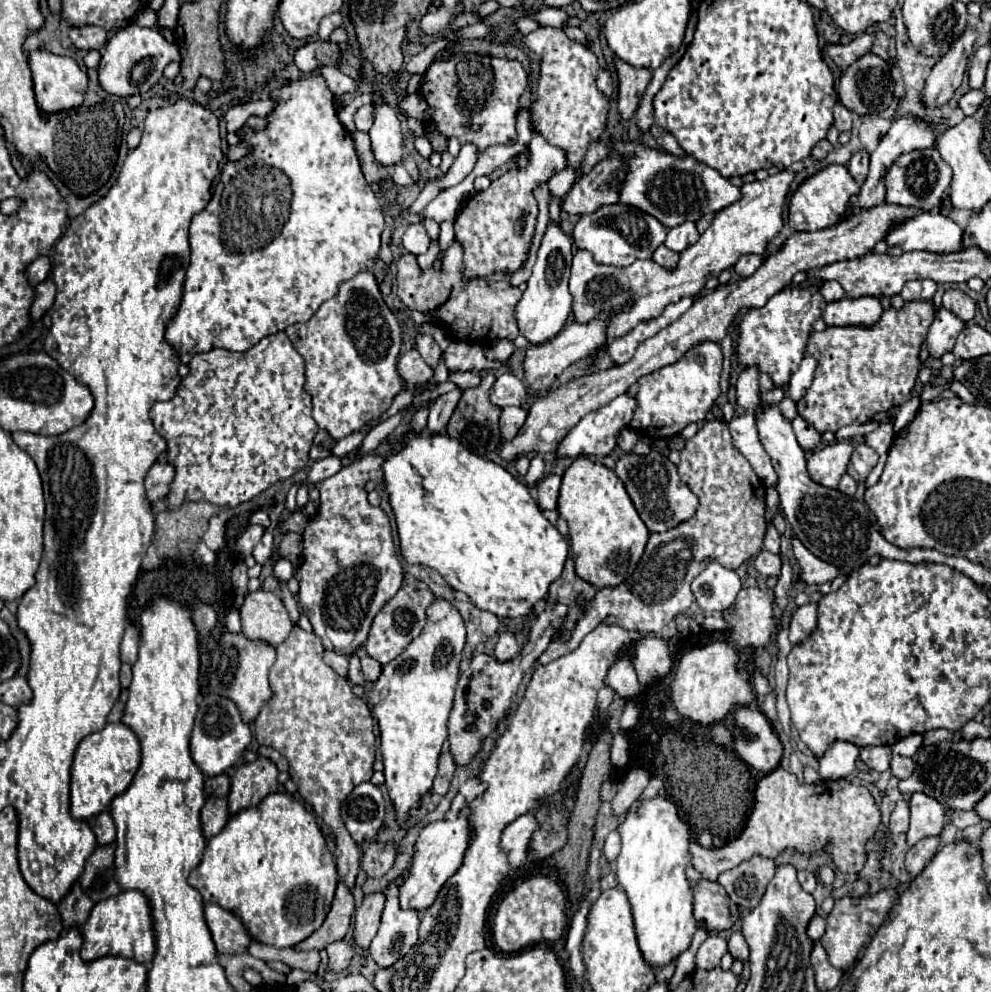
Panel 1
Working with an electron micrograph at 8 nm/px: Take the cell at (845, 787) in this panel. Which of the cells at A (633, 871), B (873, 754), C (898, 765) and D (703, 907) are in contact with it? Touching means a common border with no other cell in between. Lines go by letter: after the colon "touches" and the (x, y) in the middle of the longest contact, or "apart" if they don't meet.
A: touches (689, 852)
B: apart
C: apart
D: touches (709, 879)

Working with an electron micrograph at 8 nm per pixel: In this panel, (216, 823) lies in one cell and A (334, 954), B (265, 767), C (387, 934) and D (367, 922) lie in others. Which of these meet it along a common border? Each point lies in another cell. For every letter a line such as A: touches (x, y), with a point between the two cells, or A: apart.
A: apart
B: touches (227, 806)
C: apart
D: apart

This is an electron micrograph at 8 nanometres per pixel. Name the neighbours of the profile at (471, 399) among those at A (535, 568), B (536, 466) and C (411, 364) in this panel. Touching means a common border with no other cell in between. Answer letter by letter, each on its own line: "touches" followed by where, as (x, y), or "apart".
A: touches (464, 446)
B: apart
C: apart

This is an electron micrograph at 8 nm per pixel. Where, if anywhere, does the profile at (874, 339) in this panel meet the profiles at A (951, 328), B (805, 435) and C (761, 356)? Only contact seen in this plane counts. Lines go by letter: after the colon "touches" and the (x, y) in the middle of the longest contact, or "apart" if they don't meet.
A: touches (929, 327)
B: touches (809, 424)
C: touches (806, 342)

